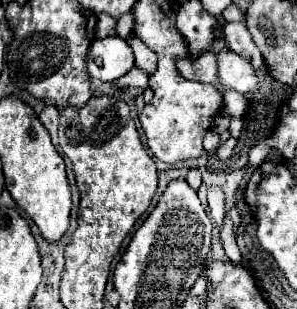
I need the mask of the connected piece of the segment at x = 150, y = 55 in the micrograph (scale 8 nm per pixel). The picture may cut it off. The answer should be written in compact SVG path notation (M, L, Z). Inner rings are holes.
M129 33L127 41L129 41L129 45L133 47L133 53L135 53L135 67L139 67L147 73L153 73L153 69L157 69L155 53L149 51L149 47L143 45L143 41L135 33Z

